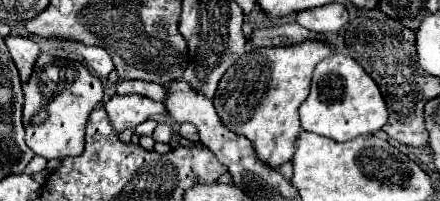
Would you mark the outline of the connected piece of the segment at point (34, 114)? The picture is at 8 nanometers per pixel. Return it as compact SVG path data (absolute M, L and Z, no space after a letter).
M41 54L35 62L31 80L23 84L23 126L27 146L47 160L77 156L83 152L85 124L91 110L103 98L101 80L91 74L81 62Z

